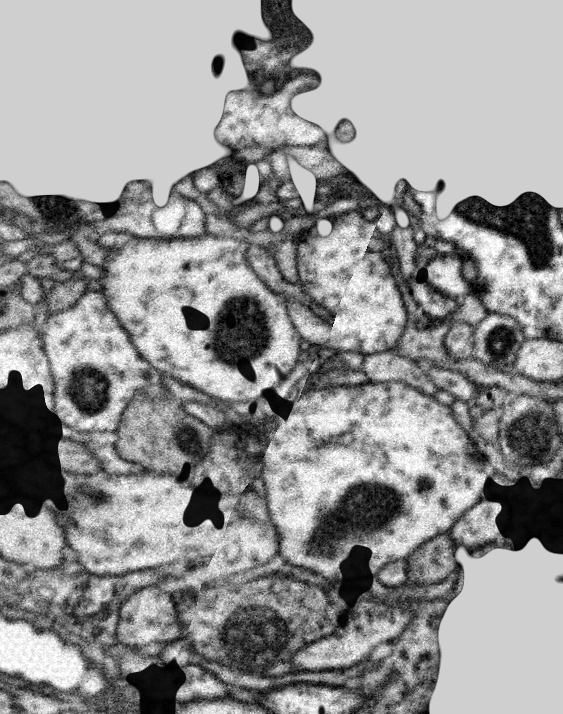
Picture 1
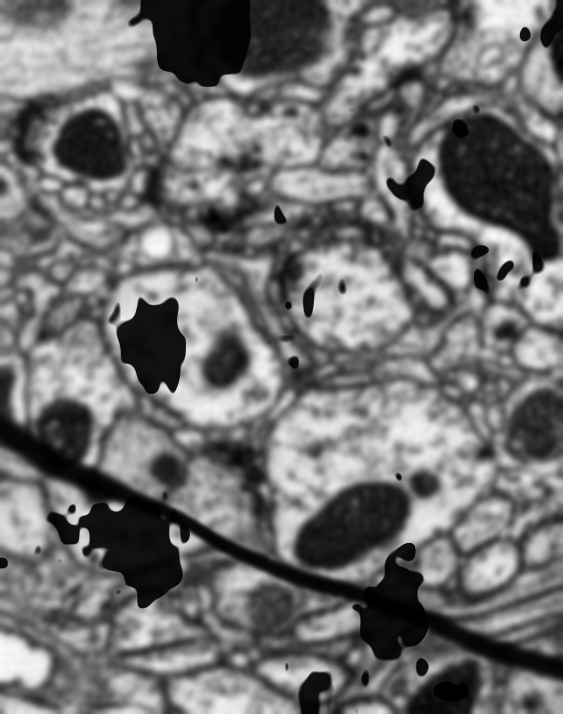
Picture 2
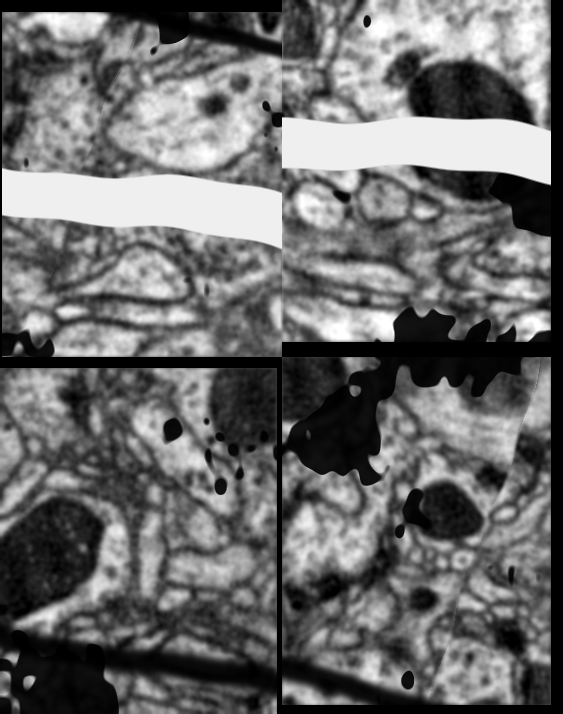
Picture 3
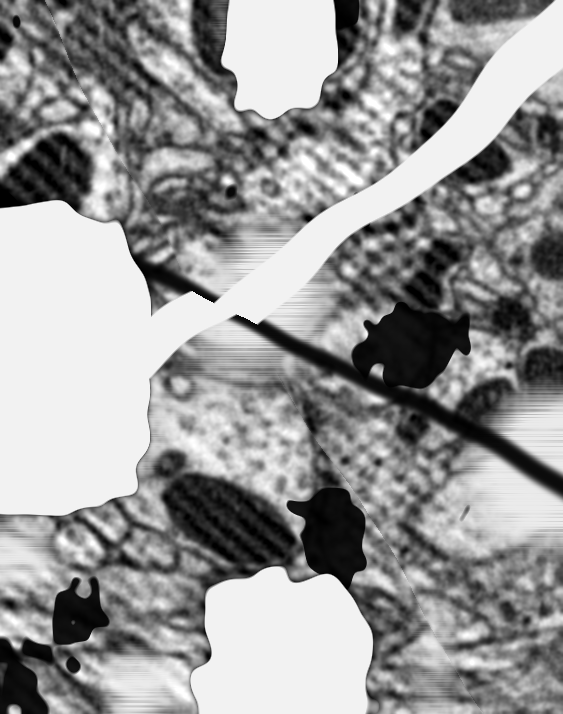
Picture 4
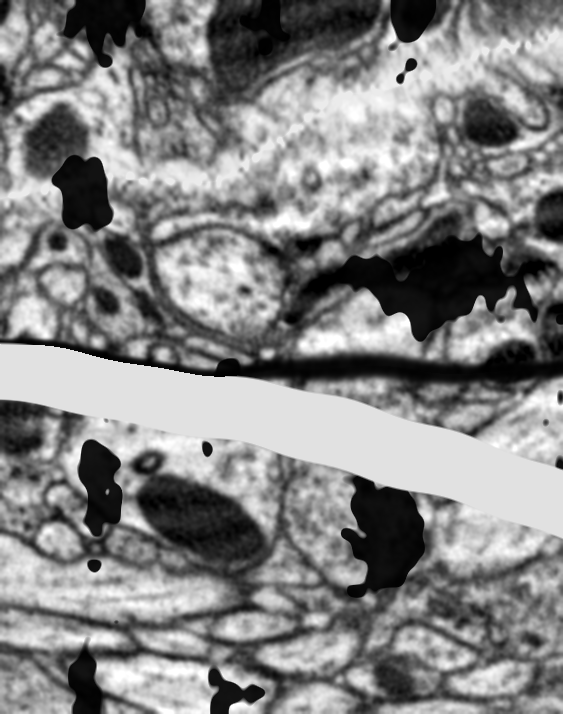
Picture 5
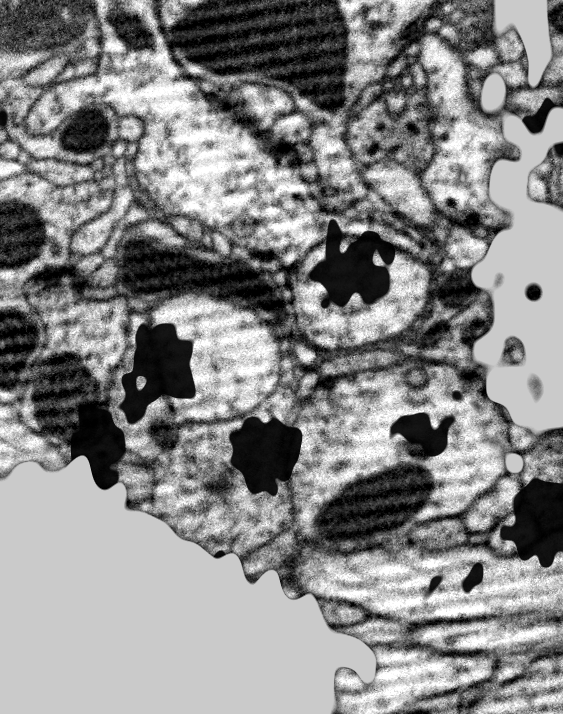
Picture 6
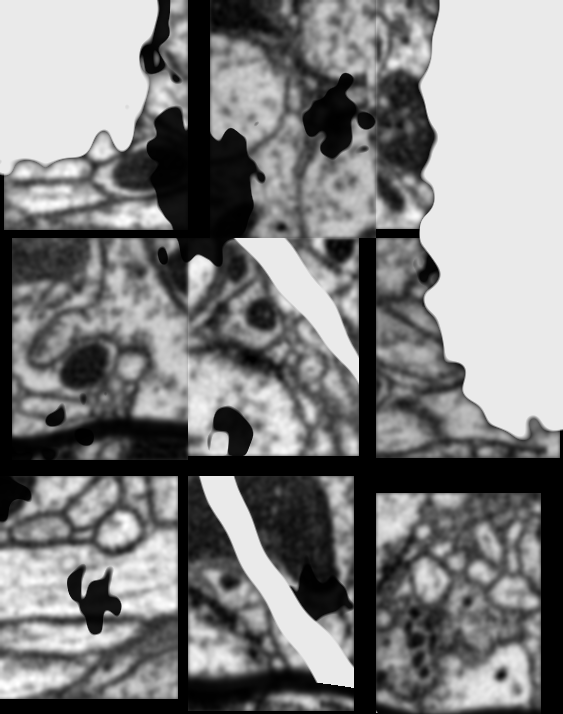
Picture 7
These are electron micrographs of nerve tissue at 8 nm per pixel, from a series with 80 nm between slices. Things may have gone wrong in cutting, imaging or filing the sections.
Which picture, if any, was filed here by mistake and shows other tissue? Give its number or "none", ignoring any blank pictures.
none

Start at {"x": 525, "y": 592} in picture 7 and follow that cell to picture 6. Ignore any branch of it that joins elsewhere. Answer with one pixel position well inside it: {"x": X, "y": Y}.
{"x": 508, "y": 75}

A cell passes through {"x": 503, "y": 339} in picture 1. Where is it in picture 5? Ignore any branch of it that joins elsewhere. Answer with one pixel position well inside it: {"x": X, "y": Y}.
{"x": 61, "y": 244}

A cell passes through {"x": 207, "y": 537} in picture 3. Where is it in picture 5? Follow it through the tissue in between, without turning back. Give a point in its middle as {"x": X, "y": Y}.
{"x": 187, "y": 136}

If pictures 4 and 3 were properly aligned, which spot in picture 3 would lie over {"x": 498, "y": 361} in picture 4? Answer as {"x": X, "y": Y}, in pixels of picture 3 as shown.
{"x": 494, "y": 672}

